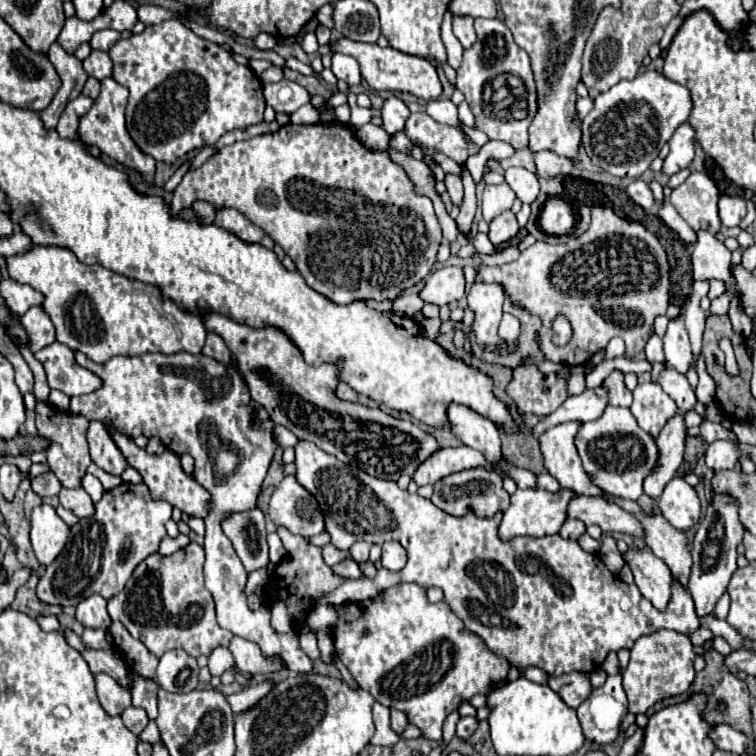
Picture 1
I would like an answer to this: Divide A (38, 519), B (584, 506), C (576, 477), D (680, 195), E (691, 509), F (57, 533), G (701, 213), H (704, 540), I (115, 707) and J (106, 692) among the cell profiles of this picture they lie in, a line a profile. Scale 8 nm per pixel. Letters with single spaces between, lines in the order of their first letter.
A F
B
C
D G
E
H
I J

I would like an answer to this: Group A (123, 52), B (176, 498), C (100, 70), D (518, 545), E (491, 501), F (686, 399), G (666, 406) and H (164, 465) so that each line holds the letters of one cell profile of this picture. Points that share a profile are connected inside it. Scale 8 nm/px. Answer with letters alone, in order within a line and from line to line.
A
B H
C
D
E
F
G

